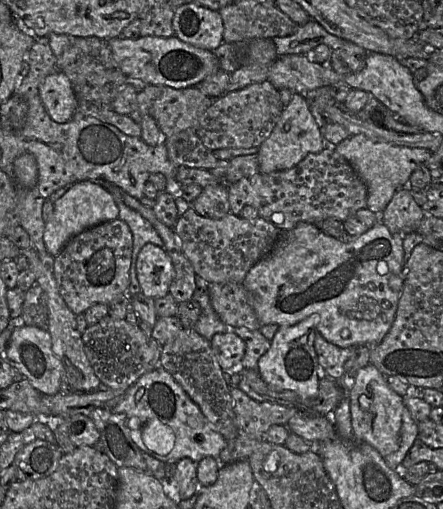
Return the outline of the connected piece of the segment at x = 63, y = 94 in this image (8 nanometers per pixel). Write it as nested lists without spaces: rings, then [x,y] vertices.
[[[59,70],[48,75],[40,86],[40,97],[49,116],[58,123],[69,121],[76,113],[78,100],[70,79]]]

